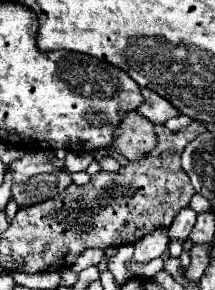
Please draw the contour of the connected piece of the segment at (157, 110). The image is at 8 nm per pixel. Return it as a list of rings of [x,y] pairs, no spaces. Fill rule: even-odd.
[[[142,89],[142,97],[144,97],[144,103],[136,111],[140,115],[144,115],[146,119],[150,119],[152,123],[166,123],[168,119],[178,115],[178,111],[172,107],[172,103],[166,101],[164,97],[160,97],[158,93],[154,93],[150,89]]]

